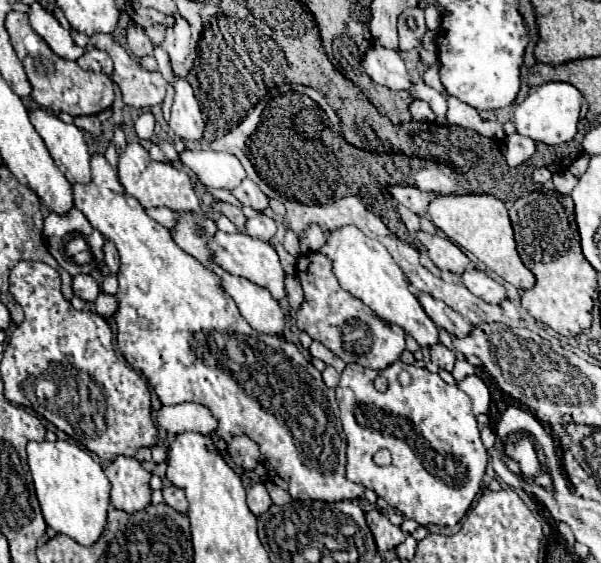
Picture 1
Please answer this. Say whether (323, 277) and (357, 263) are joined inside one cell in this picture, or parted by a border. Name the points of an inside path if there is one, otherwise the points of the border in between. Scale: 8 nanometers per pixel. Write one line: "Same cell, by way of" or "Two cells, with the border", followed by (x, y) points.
Two cells, with the border (319, 251), (331, 261), (333, 274), (343, 290), (362, 300), (379, 318), (397, 324), (397, 326), (401, 326), (403, 329)

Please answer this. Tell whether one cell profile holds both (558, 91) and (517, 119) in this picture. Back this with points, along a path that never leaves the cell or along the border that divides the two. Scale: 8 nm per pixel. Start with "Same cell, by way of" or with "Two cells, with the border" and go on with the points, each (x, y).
Same cell, by way of (539, 112)

